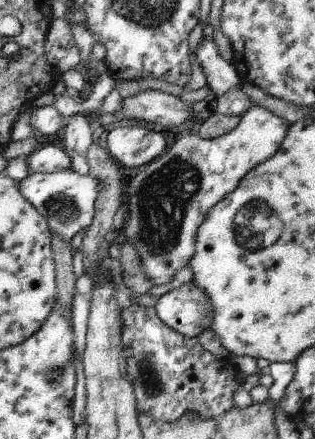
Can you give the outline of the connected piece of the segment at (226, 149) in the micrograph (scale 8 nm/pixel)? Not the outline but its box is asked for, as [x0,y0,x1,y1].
[118,104,287,285]

